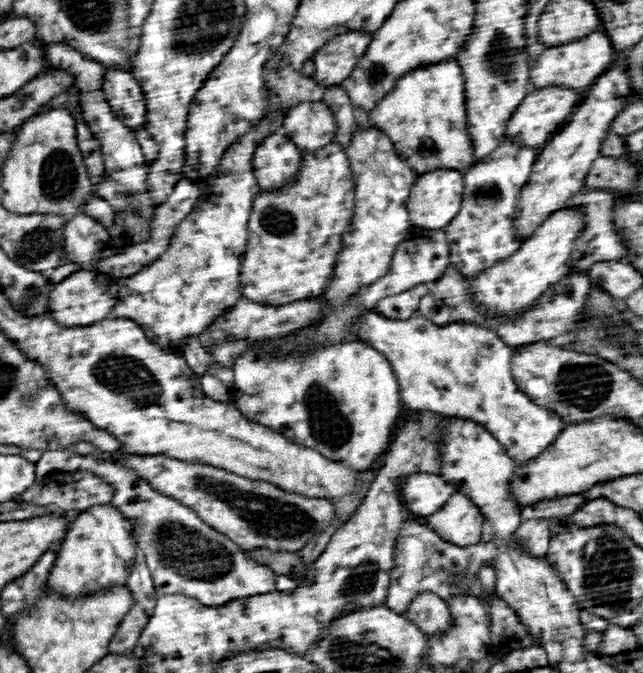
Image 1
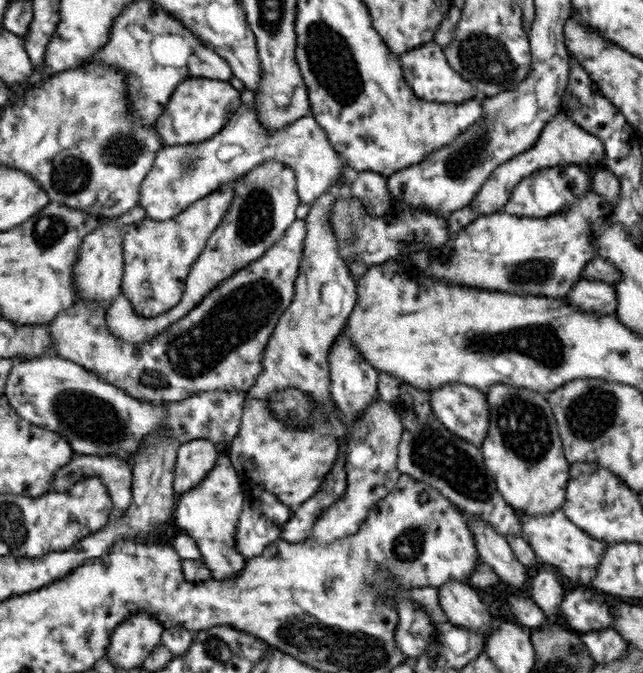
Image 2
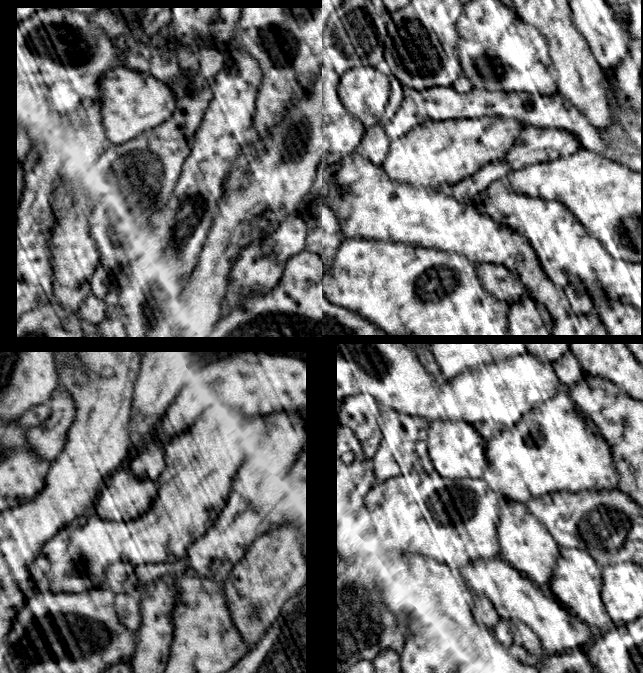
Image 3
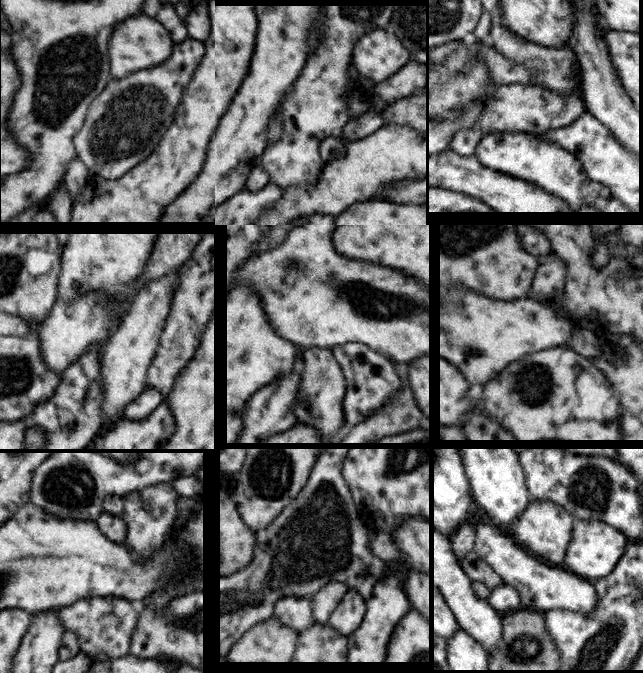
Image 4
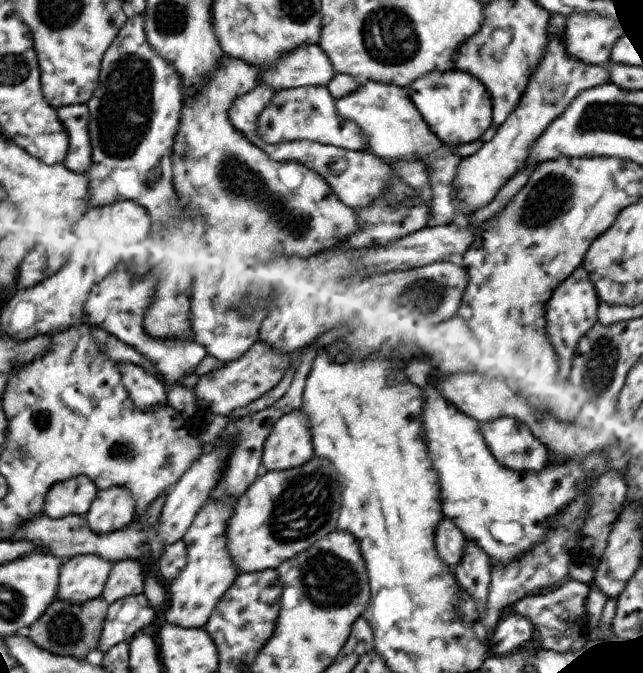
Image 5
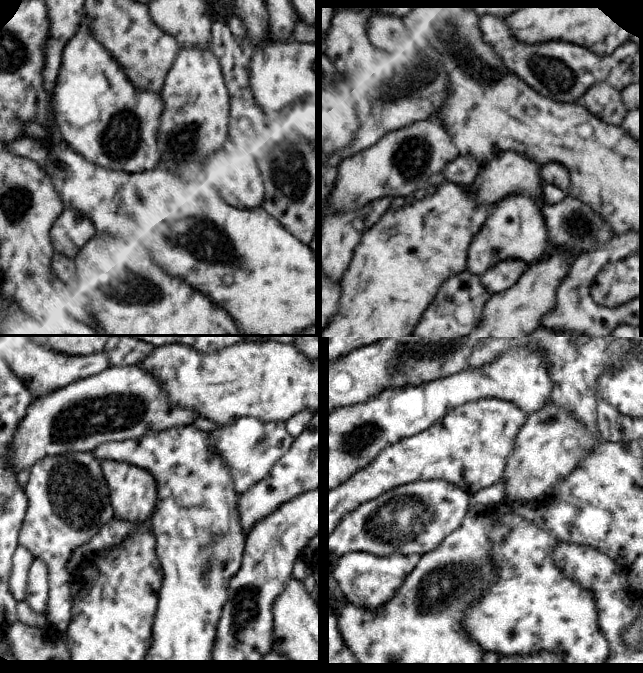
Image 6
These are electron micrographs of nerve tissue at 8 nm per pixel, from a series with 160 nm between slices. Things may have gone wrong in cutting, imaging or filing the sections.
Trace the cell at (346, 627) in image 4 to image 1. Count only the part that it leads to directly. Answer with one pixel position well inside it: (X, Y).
(619, 279)

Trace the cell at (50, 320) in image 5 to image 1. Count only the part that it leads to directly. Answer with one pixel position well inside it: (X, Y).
(459, 519)

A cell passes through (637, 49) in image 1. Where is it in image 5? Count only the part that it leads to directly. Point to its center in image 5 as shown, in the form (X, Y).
(65, 628)

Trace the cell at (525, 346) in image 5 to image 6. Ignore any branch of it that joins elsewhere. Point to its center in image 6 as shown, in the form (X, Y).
(201, 546)

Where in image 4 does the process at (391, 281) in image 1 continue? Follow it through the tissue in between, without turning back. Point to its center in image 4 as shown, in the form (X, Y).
(318, 539)

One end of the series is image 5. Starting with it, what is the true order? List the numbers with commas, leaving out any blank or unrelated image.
5, 2, 6, 4, 3, 1

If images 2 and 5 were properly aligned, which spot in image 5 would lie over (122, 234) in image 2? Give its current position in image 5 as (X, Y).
(312, 71)

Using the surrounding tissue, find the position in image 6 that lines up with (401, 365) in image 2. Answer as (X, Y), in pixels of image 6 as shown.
(277, 255)

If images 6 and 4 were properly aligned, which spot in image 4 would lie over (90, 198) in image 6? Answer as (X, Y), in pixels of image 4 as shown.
(545, 313)

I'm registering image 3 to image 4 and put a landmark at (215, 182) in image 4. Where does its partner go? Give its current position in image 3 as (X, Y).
(229, 230)

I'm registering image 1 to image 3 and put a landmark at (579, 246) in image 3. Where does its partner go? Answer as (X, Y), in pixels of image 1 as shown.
(231, 73)

